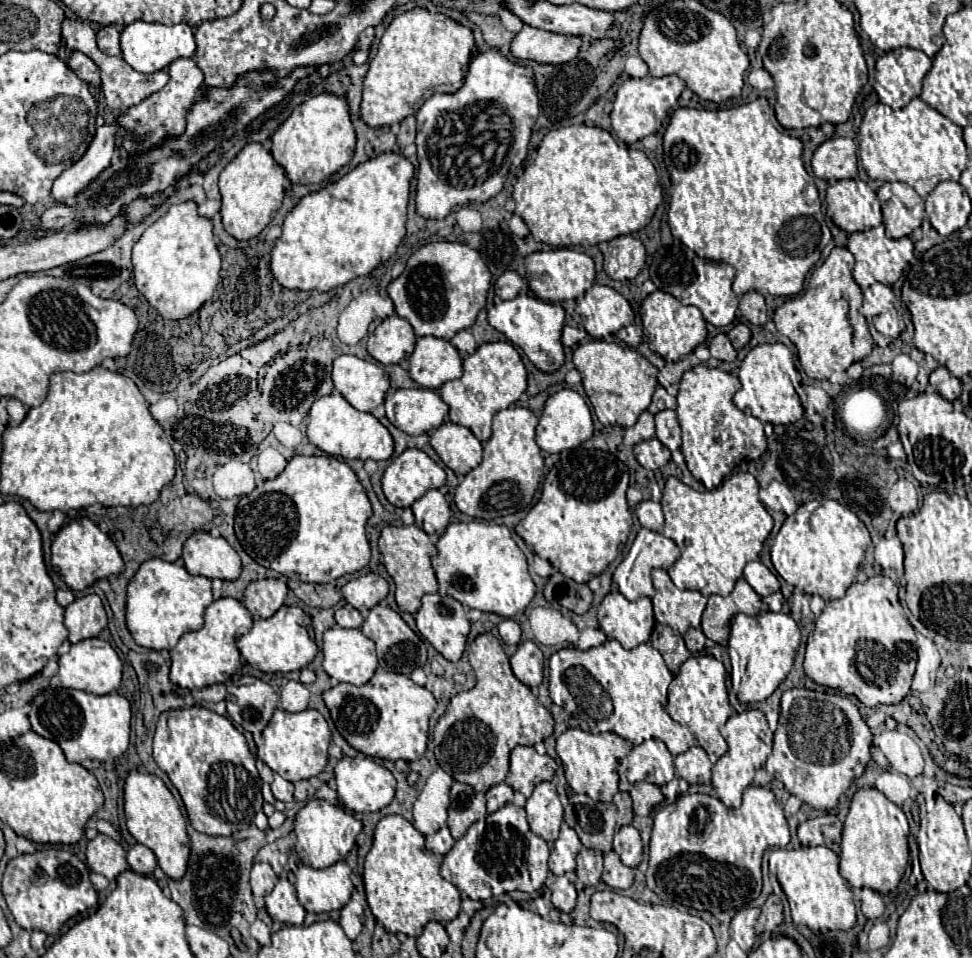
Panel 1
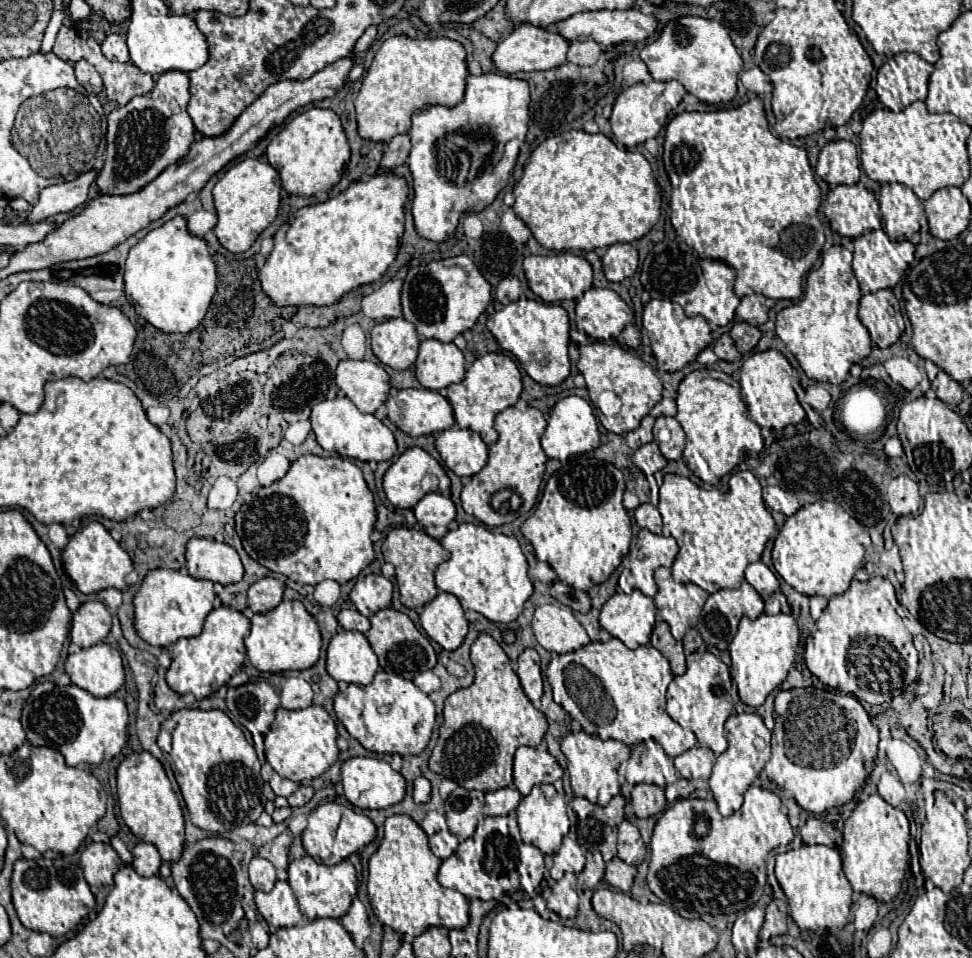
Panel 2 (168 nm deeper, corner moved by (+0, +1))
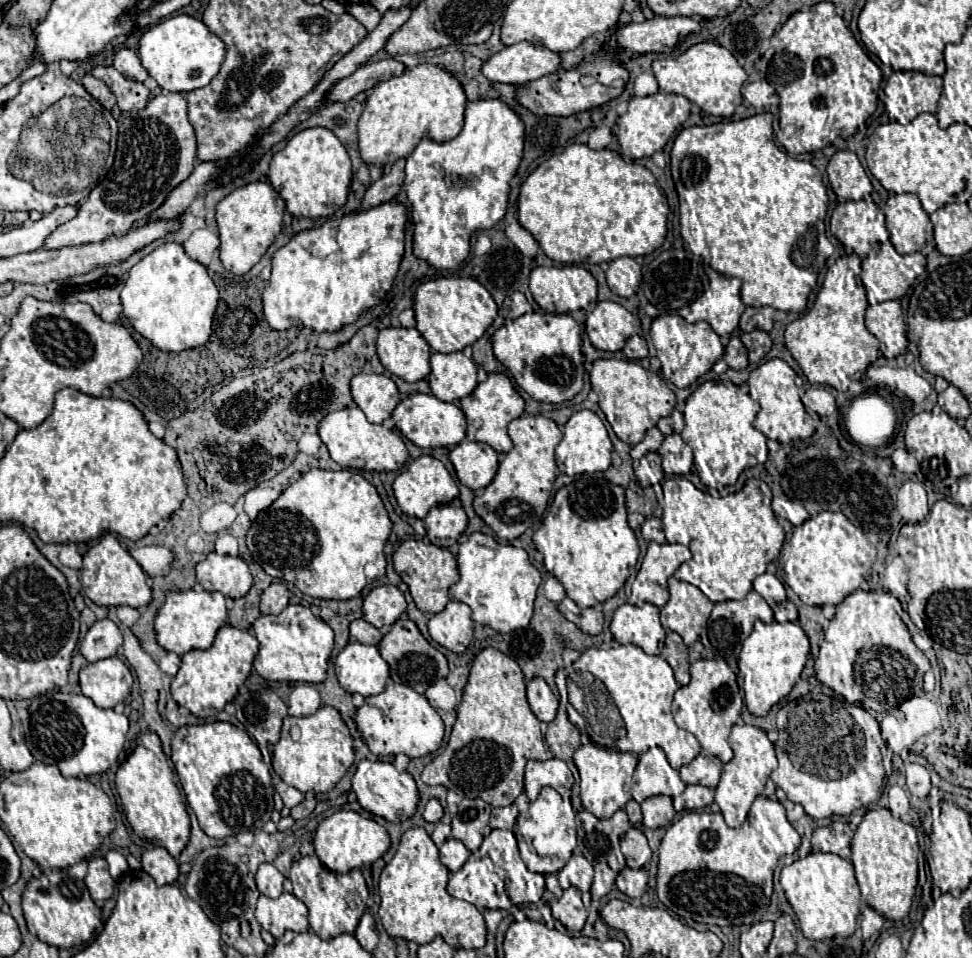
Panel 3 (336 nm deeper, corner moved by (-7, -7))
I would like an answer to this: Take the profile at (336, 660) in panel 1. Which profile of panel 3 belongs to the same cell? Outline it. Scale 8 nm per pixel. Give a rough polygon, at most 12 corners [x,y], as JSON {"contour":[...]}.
{"contour":[[351,639],[335,659],[341,689],[385,691],[389,665],[377,647]]}

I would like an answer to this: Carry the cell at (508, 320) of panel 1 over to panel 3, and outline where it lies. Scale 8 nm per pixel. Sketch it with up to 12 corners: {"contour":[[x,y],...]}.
{"contour":[[527,313],[493,335],[493,355],[537,401],[583,389],[571,315]]}

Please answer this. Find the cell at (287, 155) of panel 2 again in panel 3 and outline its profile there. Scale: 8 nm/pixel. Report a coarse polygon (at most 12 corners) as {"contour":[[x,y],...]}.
{"contour":[[329,129],[293,135],[267,179],[293,217],[345,205],[351,159]]}

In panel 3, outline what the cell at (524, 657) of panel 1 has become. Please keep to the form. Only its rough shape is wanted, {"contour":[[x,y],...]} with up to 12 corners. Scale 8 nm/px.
{"contour":[[543,679],[527,683],[539,721],[553,721],[559,701]]}

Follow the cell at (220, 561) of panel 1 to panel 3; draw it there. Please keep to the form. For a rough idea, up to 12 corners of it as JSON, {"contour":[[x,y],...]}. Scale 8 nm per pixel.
{"contour":[[209,553],[197,583],[239,599],[253,577],[241,557]]}

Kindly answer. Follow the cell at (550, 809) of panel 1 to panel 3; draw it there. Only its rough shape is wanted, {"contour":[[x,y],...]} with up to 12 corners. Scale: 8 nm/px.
{"contour":[[553,787],[519,813],[519,855],[557,873],[577,847],[575,809]]}

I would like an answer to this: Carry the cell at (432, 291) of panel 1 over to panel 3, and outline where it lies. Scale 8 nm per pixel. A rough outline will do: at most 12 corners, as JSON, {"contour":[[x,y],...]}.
{"contour":[[475,279],[419,285],[417,331],[437,353],[473,345],[497,317]]}

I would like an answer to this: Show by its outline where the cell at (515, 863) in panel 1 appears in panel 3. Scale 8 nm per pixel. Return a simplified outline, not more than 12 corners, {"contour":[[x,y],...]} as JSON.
{"contour":[[493,829],[447,891],[477,909],[537,903],[545,877]]}

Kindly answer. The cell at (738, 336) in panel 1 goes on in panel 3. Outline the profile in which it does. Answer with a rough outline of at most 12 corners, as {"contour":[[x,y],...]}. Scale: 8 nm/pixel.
{"contour":[[767,331],[743,333],[749,361],[759,363],[773,345]]}

